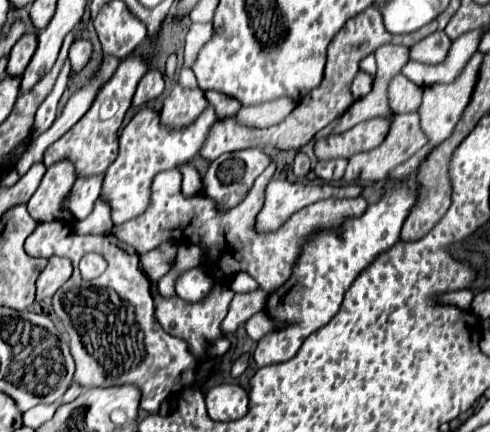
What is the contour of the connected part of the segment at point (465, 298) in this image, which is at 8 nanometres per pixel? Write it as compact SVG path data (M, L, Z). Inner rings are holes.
M464 289L444 294L444 296L440 298L440 302L442 302L442 304L454 304L462 309L468 309L471 305L472 297L474 298L472 291Z

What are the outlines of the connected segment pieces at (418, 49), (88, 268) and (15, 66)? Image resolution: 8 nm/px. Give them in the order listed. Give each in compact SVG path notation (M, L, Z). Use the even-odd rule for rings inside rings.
M444 30L436 31L430 34L430 36L426 36L424 40L420 40L420 44L414 44L410 48L410 60L414 60L414 62L426 62L426 64L444 60L448 44L450 44L448 38ZM442 38L444 38L444 48L442 48Z
M86 254L80 262L80 274L84 276L84 280L98 278L106 268L108 268L108 262L100 254Z
M26 32L26 34L14 44L14 48L12 48L10 54L8 54L6 74L8 74L8 76L22 76L22 72L24 72L24 68L28 66L34 50L36 50L36 34Z

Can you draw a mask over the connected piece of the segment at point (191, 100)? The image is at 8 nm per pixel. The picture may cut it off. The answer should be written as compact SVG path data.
M174 86L170 96L164 100L162 120L168 128L182 128L190 124L208 102L200 90L188 90L182 86Z

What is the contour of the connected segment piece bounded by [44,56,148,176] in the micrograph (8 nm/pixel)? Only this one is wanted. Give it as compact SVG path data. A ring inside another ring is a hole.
M128 56L124 62L120 62L120 66L114 72L114 76L110 78L110 82L106 82L102 86L102 90L98 92L90 110L78 120L78 124L74 124L60 140L56 140L46 150L46 154L44 154L46 168L50 168L52 164L56 164L60 160L70 160L74 164L76 176L102 174L118 156L118 130L132 104L136 86L146 72L148 72L148 64L138 56Z

